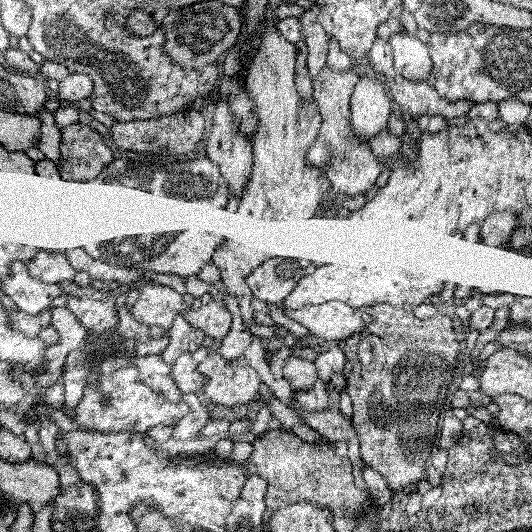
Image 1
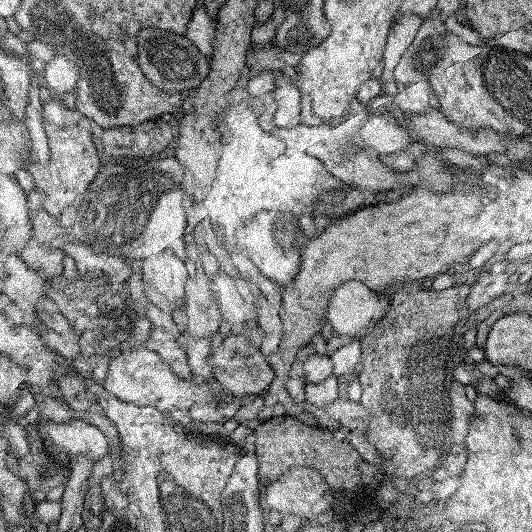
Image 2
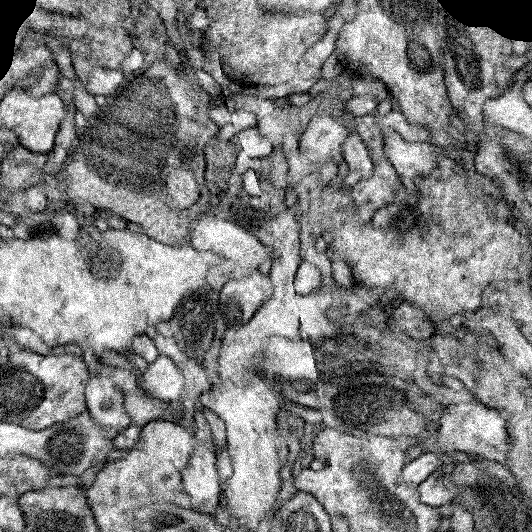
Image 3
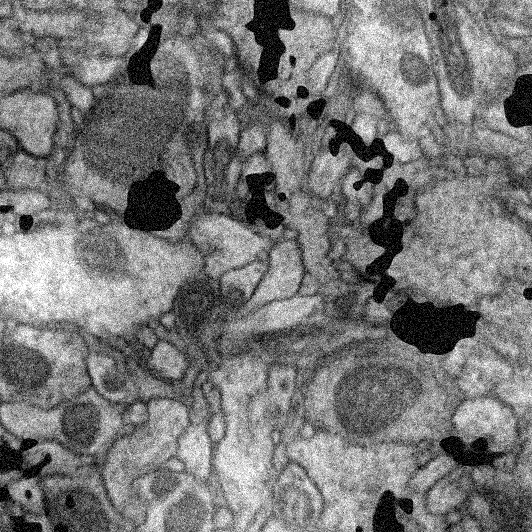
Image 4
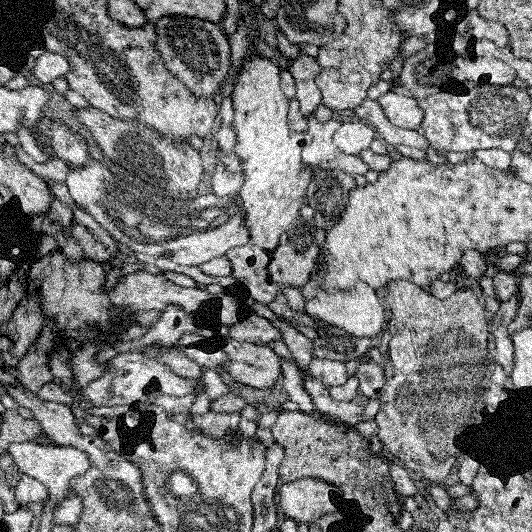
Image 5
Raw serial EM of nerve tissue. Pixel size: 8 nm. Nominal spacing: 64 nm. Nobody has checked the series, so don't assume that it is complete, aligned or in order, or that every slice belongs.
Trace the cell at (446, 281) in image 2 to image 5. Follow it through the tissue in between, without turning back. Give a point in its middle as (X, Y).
(440, 290)

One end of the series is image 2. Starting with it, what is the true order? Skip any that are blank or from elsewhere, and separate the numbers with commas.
2, 1, 5, 3, 4

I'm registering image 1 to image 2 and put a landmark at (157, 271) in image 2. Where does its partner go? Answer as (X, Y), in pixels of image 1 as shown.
(152, 301)

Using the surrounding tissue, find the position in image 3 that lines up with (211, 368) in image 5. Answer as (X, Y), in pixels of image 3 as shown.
(360, 141)

